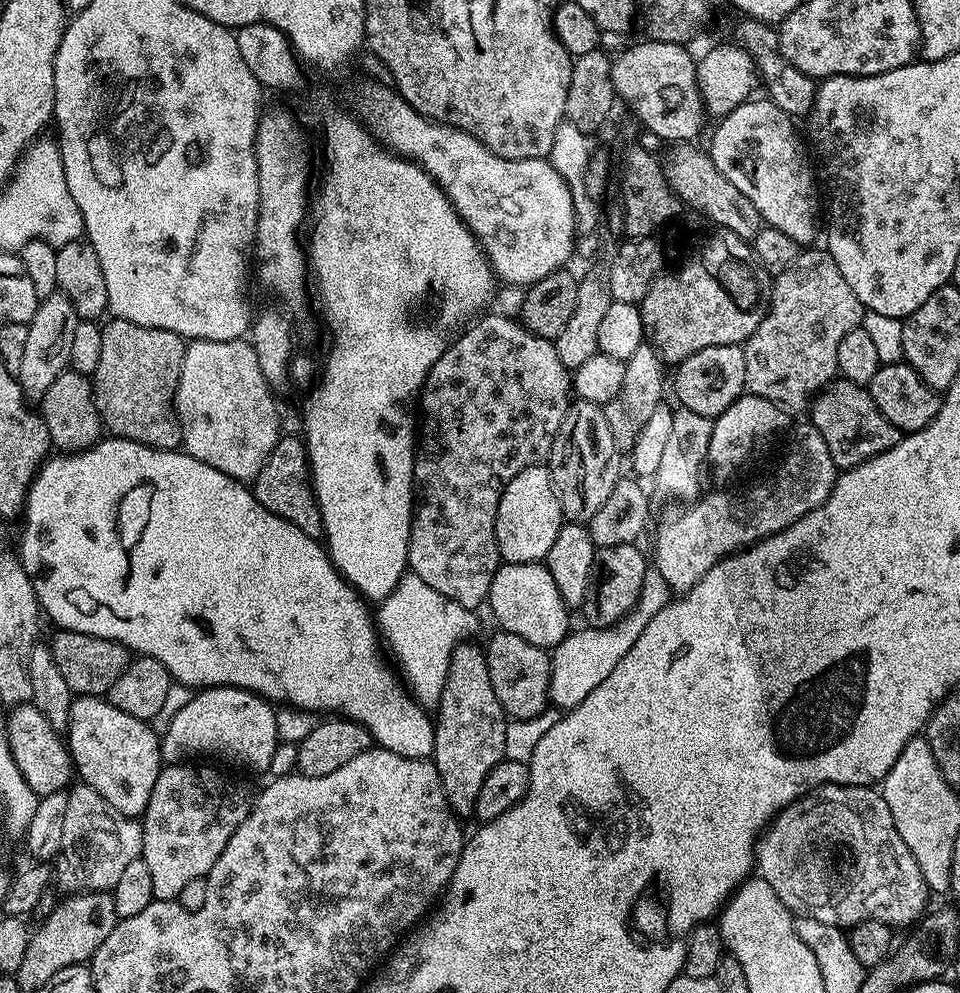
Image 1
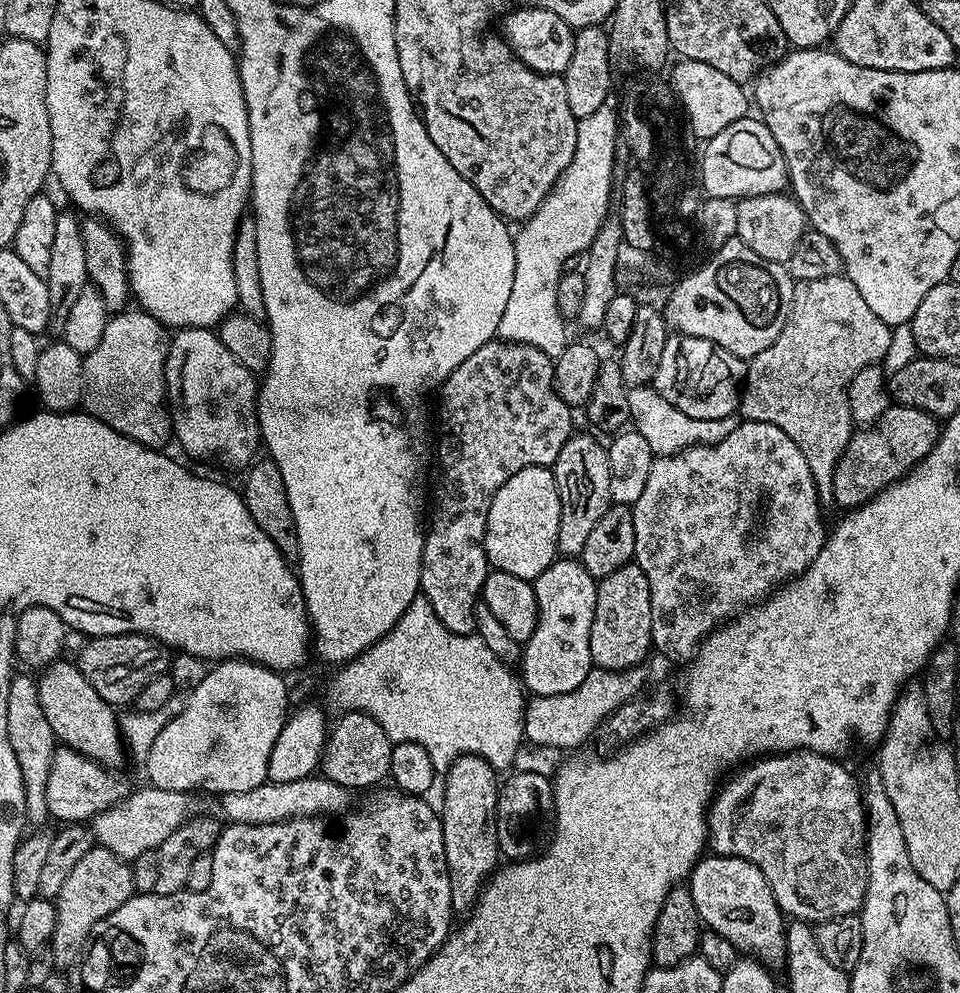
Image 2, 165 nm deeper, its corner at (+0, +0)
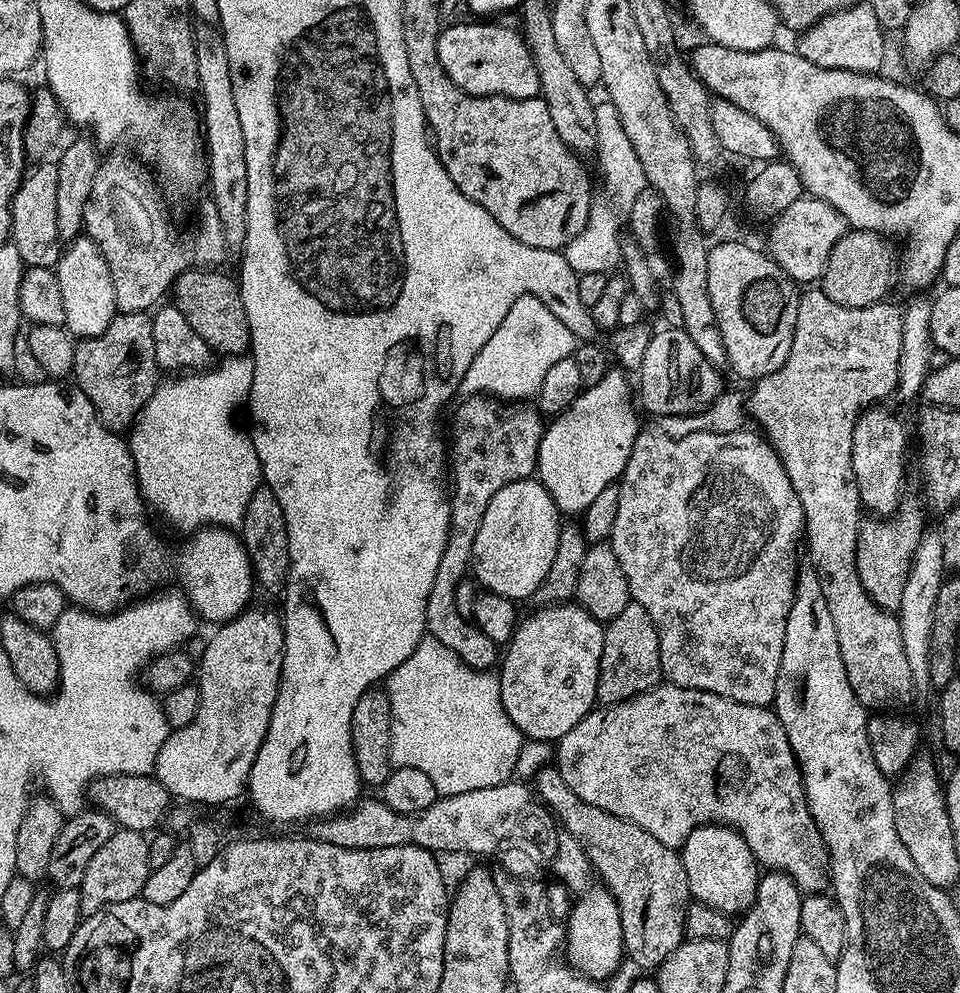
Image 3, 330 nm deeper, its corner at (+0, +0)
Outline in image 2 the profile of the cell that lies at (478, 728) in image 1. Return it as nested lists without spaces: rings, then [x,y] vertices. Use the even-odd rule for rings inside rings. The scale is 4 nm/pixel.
[[[460,756],[443,777],[444,808],[439,809],[439,814],[450,874],[452,910],[456,914],[464,914],[471,909],[502,860],[496,833],[496,776],[497,769],[489,766],[482,757]]]

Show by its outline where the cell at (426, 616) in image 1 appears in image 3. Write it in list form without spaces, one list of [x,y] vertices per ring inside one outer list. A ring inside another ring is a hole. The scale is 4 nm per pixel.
[[[425,635],[414,654],[402,662],[386,681],[386,691],[392,711],[390,758],[398,768],[422,770],[434,782],[437,797],[466,794],[470,790],[486,790],[486,786],[507,784],[513,779],[520,747],[526,742],[518,726],[510,722],[502,706],[500,678],[495,671],[477,670],[466,666],[454,650],[442,646],[434,637]]]

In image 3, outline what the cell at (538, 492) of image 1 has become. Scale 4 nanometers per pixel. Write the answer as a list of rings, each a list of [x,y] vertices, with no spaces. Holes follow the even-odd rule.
[[[538,479],[502,486],[490,498],[490,506],[482,514],[482,526],[478,526],[478,538],[474,538],[470,572],[476,584],[485,592],[502,594],[502,598],[513,602],[535,597],[554,563],[561,527],[562,513]]]

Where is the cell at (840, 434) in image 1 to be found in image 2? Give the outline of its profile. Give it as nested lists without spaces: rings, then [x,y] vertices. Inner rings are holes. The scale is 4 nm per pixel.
[[[893,403],[885,410],[884,417],[876,421],[875,424],[853,431],[844,456],[838,458],[838,466],[834,470],[832,497],[835,503],[840,503],[845,508],[844,510],[859,508],[861,504],[874,499],[877,492],[881,492],[889,484],[908,475],[920,461],[926,458],[926,454],[930,454],[930,450],[934,450],[940,437],[941,427],[941,421],[937,417],[926,414],[917,408]]]

